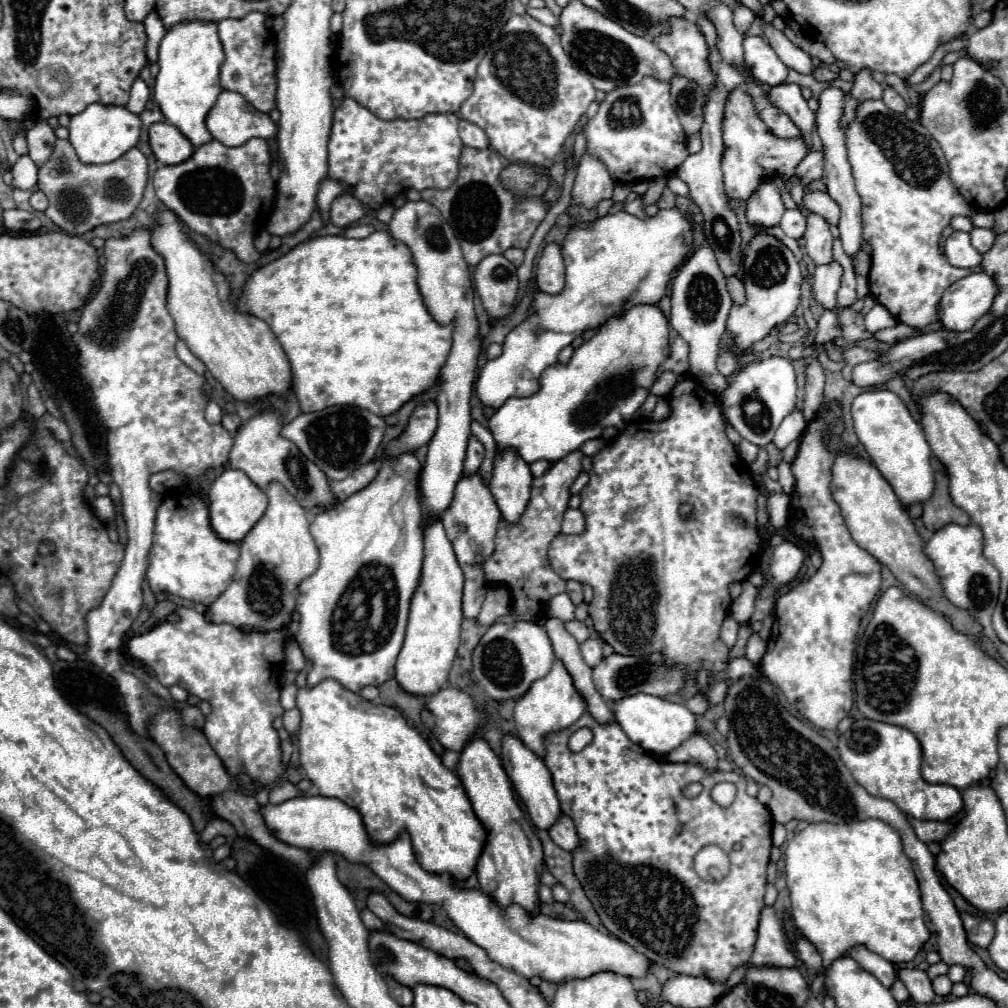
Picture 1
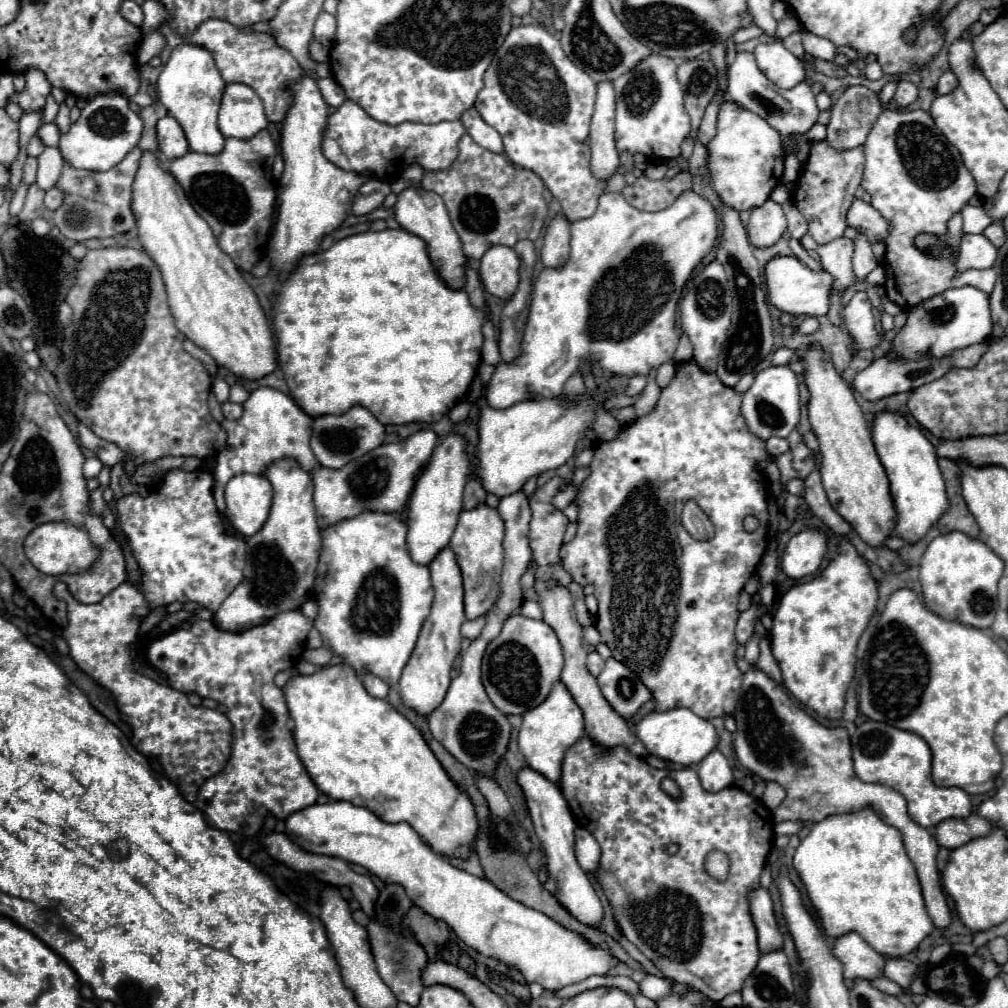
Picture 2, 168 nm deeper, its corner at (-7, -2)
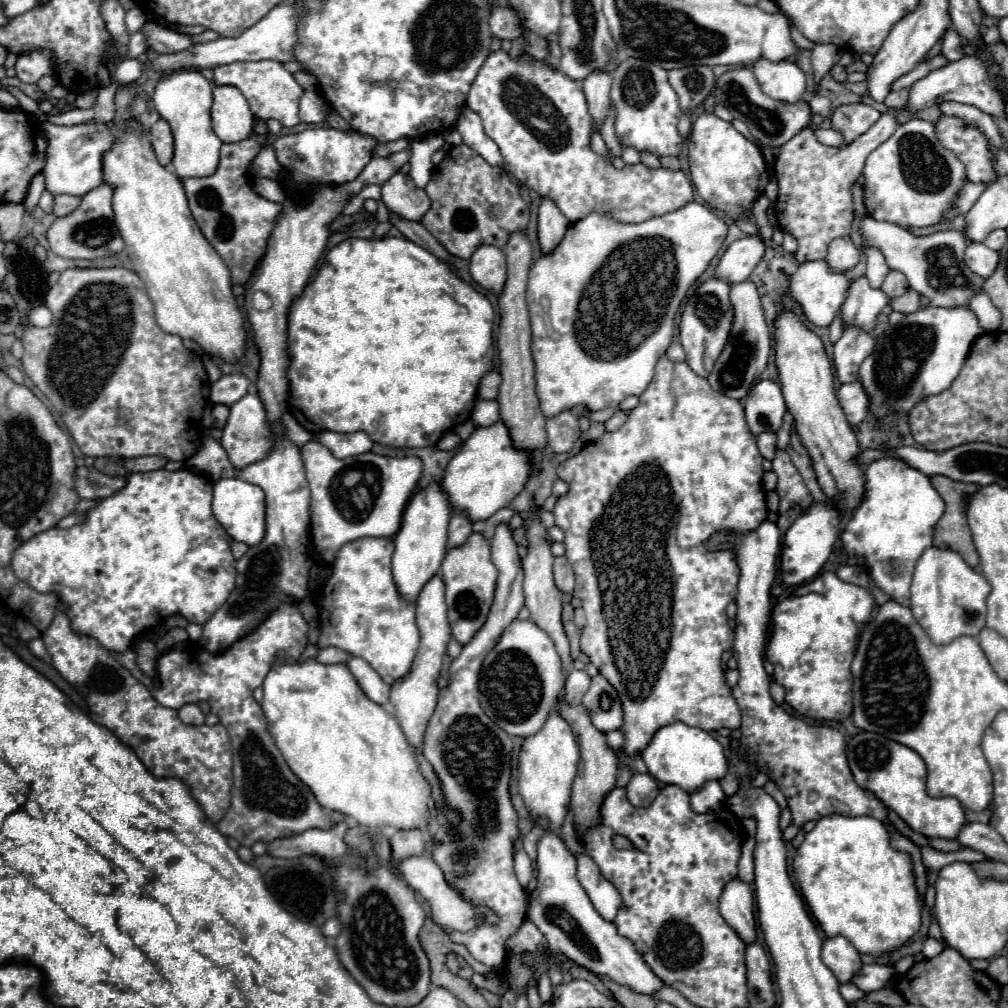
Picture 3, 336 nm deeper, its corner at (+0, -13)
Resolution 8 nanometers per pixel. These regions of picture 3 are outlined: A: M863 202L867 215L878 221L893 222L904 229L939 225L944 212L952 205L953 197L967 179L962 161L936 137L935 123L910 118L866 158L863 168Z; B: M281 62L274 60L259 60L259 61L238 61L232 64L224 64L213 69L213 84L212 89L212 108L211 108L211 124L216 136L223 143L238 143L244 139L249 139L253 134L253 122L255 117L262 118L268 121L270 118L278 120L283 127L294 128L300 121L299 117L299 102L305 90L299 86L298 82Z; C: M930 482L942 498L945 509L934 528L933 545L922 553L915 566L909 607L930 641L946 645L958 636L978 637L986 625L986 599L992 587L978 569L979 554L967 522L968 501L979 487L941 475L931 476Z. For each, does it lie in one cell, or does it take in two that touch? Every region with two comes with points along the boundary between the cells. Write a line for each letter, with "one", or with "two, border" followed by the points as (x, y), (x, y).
A: one
B: two, border (215, 85), (226, 83), (233, 85), (243, 95), (249, 110), (255, 116)
C: two, border (932, 545), (954, 549), (972, 567), (977, 568)

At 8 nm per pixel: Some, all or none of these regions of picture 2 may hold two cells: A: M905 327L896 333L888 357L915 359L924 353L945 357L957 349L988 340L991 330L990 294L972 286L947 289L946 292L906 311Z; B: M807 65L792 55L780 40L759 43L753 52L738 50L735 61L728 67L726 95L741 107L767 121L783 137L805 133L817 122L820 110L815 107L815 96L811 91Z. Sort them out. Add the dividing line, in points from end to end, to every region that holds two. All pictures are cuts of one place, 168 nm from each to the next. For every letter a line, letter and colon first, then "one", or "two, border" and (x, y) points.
A: one
B: two, border (753, 52), (758, 68), (781, 88), (790, 88), (798, 82), (806, 80)

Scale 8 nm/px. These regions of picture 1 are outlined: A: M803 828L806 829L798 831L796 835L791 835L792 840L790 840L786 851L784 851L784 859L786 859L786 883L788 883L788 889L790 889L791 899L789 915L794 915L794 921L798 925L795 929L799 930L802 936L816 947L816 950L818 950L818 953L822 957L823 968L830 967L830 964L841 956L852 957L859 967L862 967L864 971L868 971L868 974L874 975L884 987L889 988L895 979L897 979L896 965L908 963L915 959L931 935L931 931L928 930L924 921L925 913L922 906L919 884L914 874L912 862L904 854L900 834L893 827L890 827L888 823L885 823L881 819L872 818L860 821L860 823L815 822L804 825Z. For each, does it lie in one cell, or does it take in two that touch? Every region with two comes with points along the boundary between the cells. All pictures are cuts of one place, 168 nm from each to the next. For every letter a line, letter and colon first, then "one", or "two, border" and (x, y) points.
A: two, border (845, 955), (852, 946), (863, 944), (895, 965)

